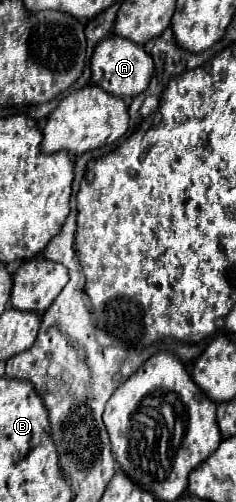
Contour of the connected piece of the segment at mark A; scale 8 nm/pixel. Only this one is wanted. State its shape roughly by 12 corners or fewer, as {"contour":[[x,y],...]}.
{"contour":[[111,34],[95,46],[91,82],[119,98],[147,90],[153,60]]}

